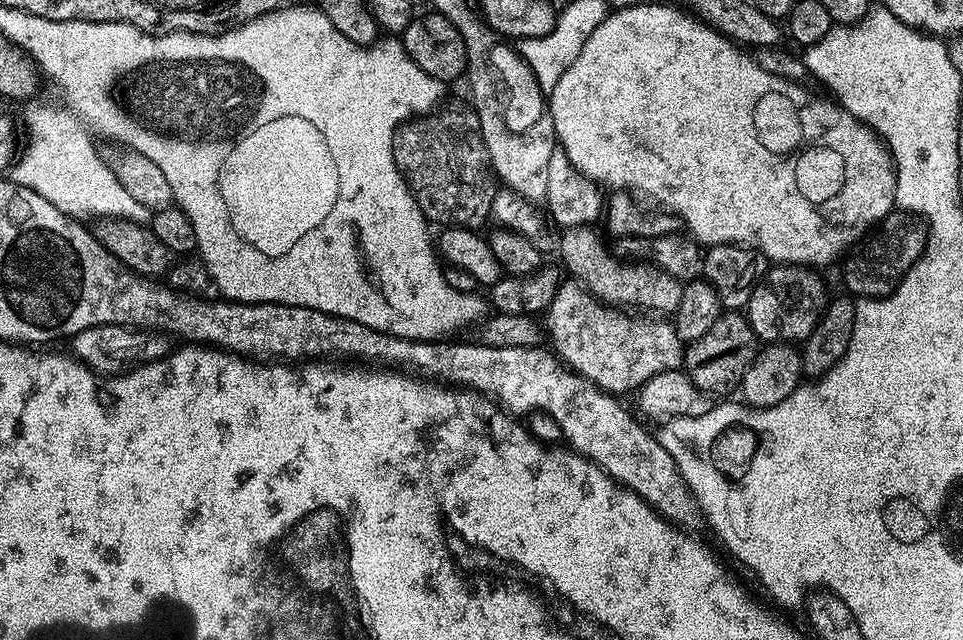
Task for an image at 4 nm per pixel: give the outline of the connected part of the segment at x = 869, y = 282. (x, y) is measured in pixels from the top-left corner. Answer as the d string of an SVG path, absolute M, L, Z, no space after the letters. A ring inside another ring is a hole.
M903 210L889 212L875 231L843 261L844 284L849 288L847 291L856 298L887 296L892 291L894 282L899 281L904 273L923 256L925 243L925 225L915 215Z

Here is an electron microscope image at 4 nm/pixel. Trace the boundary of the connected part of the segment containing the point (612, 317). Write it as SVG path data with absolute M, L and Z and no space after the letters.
M565 279L557 288L552 305L546 310L546 332L552 335L551 347L557 356L590 382L597 384L603 392L621 394L635 393L647 380L663 372L675 372L684 363L685 341L678 338L675 323L664 318L653 318L648 314L629 314L619 307L606 304L592 295L578 280Z

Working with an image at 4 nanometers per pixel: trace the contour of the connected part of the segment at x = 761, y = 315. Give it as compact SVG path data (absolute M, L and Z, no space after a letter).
M776 264L769 267L763 280L753 288L746 309L757 341L769 345L804 342L807 339L830 301L830 293L824 289L824 280L816 272L819 271L802 264Z

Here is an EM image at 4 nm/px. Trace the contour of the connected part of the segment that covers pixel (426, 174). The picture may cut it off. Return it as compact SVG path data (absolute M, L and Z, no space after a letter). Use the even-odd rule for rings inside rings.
M441 107L439 110L433 111L431 114L421 115L419 118L409 118L396 129L396 133L392 139L394 162L398 166L402 178L407 180L408 189L411 190L412 196L418 202L418 206L422 210L425 220L431 222L433 225L440 224L439 226L443 226L444 228L470 228L480 230L483 229L482 226L484 223L489 223L492 215L492 194L494 191L494 185L492 185L492 182L494 183L494 173L491 160L487 154L486 143L483 141L482 134L480 133L480 118L471 107L443 108Z

